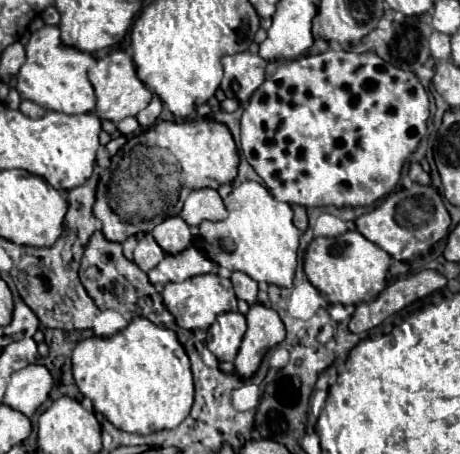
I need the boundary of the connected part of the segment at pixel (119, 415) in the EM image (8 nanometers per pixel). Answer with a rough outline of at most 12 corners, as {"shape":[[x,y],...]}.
{"shape":[[134,317],[72,351],[116,429],[178,427],[194,401],[174,331]]}

